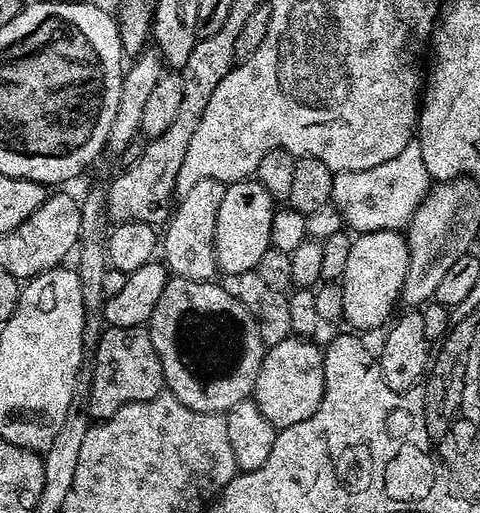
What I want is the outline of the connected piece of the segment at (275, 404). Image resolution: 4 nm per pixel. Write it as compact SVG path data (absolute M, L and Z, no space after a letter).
M295 334L288 336L278 346L267 349L262 358L262 366L258 370L256 385L252 391L251 399L255 400L256 408L266 418L266 422L273 424L277 430L289 428L298 422L306 422L322 406L322 394L324 393L324 354L321 345L311 344L308 338L301 338Z

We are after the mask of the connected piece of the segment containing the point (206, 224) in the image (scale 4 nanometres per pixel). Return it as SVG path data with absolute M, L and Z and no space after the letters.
M202 180L195 183L194 186L190 186L190 190L183 192L179 199L175 201L174 207L170 212L170 219L163 229L165 232L162 232L162 256L164 252L162 260L172 276L211 281L215 277L212 275L217 275L218 269L214 252L214 226L218 222L218 206L222 206L225 187L220 180Z

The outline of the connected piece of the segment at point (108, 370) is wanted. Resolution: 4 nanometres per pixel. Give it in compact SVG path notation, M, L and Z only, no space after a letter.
M105 327L90 361L93 366L93 378L89 382L90 392L86 409L93 416L93 421L110 418L130 402L149 400L165 391L162 362L158 358L158 350L154 350L154 342L147 327Z

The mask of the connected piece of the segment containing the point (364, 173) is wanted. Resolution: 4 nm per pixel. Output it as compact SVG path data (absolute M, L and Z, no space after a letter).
M417 139L407 143L401 154L390 158L389 162L382 162L368 170L338 172L334 178L333 204L342 214L345 225L358 234L397 231L407 227L430 187L430 177Z

